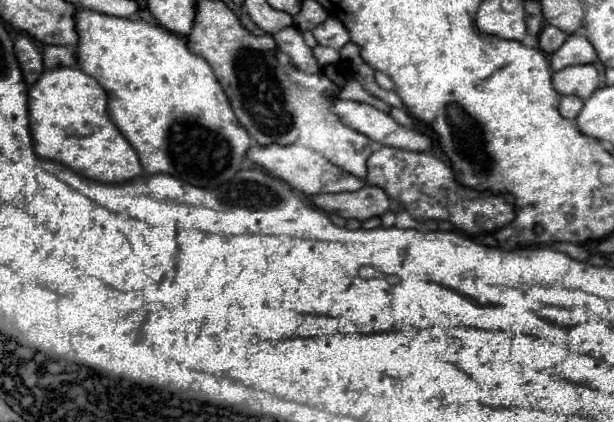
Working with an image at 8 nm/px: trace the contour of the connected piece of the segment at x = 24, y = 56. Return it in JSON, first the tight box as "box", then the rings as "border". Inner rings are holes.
{"box":[16,34,44,86],"border":[[[20,34],[16,38],[16,56],[18,56],[18,62],[20,62],[20,68],[22,68],[22,74],[24,74],[24,80],[28,86],[36,84],[36,80],[40,78],[40,74],[44,72],[44,62],[42,62],[42,52],[38,50],[38,46],[34,44],[32,38]]]}

